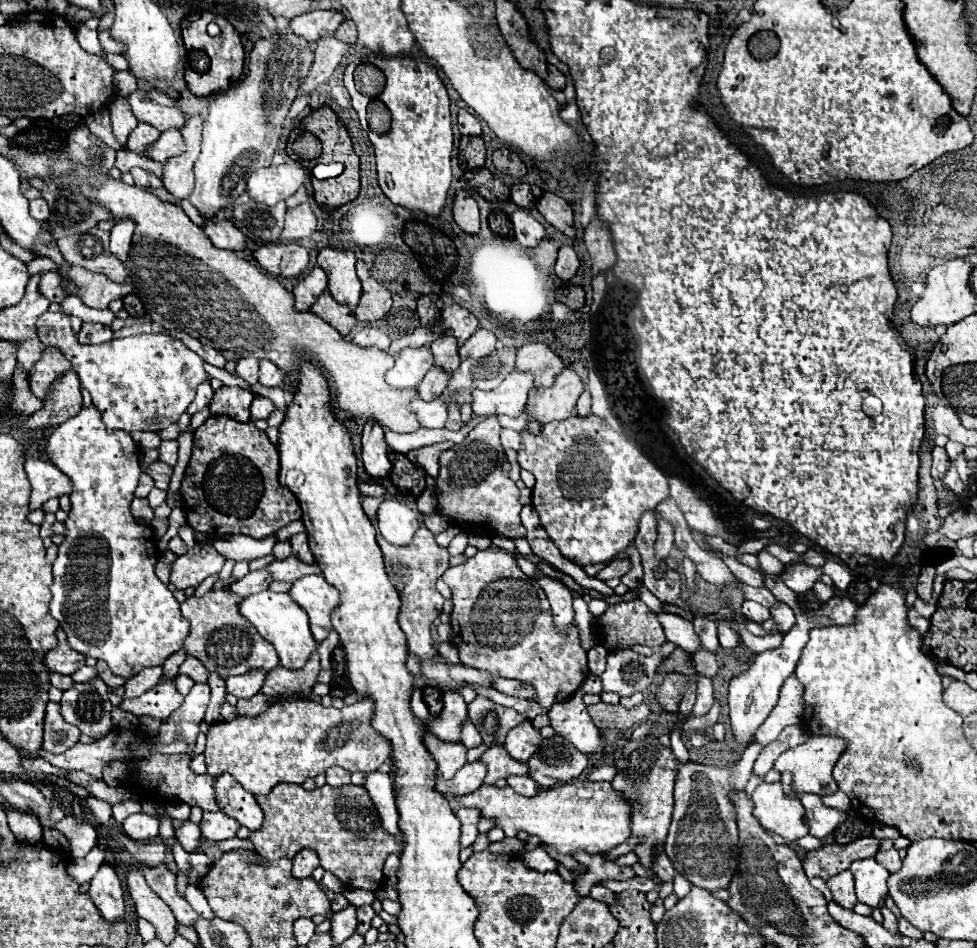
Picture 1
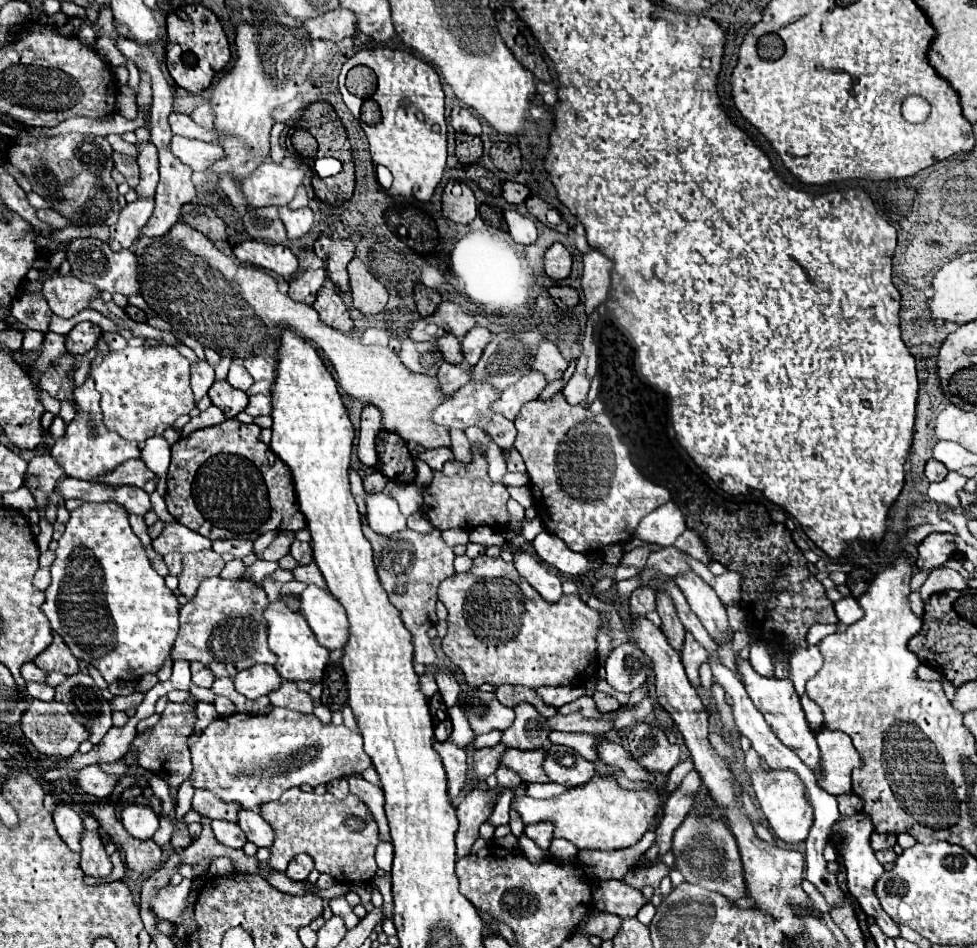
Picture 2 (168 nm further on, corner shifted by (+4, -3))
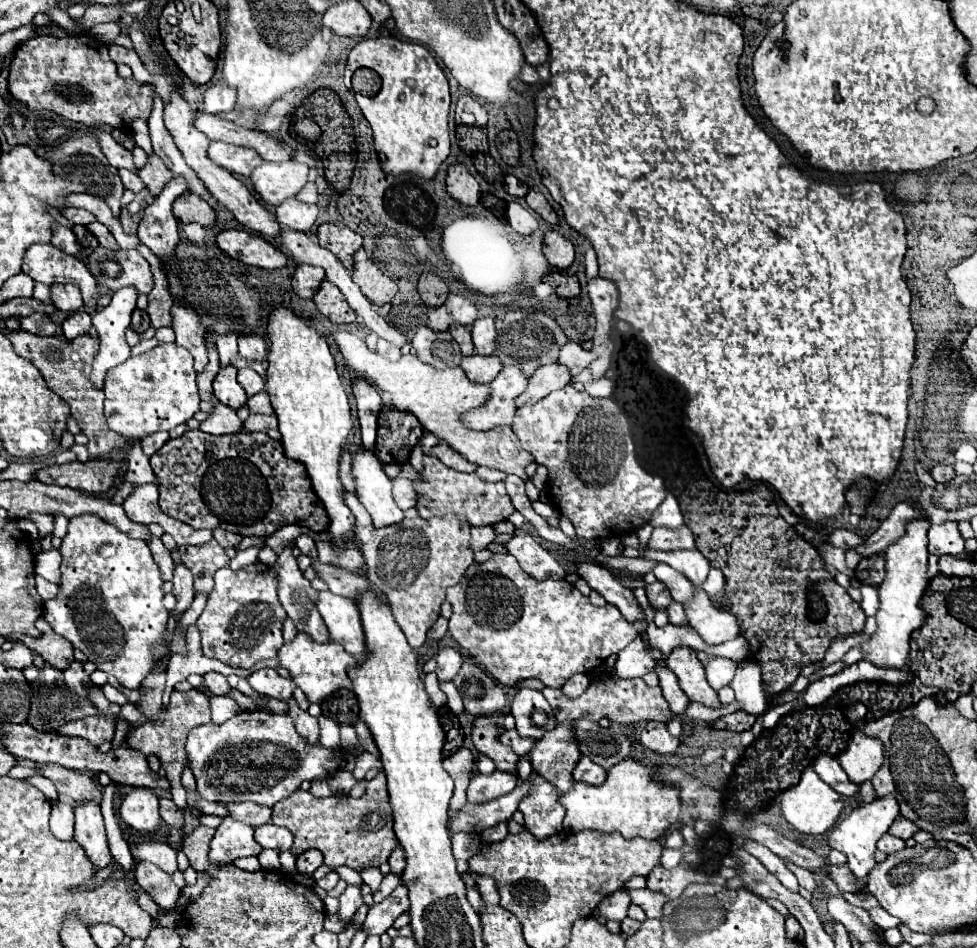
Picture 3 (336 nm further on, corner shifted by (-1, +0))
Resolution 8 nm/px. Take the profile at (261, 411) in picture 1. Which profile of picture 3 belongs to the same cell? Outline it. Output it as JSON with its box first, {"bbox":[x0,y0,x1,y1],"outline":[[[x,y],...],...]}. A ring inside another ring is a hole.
{"bbox":[248,391,274,415],"outline":[[[262,391],[262,393],[256,393],[254,397],[248,399],[248,409],[252,413],[264,413],[264,415],[274,415],[274,409],[270,405],[270,399],[268,399],[268,393]]]}

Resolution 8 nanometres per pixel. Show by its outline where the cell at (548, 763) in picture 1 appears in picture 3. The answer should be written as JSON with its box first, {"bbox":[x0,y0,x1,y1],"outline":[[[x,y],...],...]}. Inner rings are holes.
{"bbox":[574,757,606,785],"outline":[[[582,757],[574,769],[574,779],[584,781],[588,785],[600,785],[606,779],[606,769],[592,763],[588,757]]]}

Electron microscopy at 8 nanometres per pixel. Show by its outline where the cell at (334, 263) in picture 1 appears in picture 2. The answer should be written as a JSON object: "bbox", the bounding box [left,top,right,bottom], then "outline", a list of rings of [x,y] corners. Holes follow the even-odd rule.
{"bbox":[315,238,355,292],"outline":[[[319,238],[315,242],[315,254],[323,260],[327,278],[339,288],[341,292],[349,292],[349,276],[347,276],[347,264],[351,262],[355,252],[355,246],[351,240],[329,240]]]}

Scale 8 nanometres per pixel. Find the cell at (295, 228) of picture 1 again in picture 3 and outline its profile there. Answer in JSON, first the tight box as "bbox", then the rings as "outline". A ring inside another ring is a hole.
{"bbox":[276,199,318,231],"outline":[[[286,199],[282,205],[276,207],[278,221],[294,231],[310,231],[318,217],[318,207],[302,203],[298,199]]]}

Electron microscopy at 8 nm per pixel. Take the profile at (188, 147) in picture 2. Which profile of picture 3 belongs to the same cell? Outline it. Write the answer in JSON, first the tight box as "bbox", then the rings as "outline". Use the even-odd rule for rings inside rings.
{"bbox":[208,141,264,177],"outline":[[[218,141],[210,145],[208,157],[220,167],[232,171],[234,175],[244,175],[244,177],[248,177],[260,163],[264,163],[260,155],[248,147],[236,147]]]}

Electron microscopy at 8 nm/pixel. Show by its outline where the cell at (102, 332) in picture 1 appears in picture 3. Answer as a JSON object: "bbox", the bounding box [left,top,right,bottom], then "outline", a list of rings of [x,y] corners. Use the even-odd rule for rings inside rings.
{"bbox":[62,311,92,341],"outline":[[[76,311],[62,323],[62,329],[64,329],[64,335],[68,341],[72,341],[78,335],[88,333],[90,327],[92,327],[92,319],[86,311]]]}

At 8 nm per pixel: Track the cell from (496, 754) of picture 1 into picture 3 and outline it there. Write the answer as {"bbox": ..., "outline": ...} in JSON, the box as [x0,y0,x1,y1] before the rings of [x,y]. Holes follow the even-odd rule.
{"bbox":[528,723,582,793],"outline":[[[558,723],[528,755],[532,759],[532,767],[542,779],[558,787],[562,793],[572,789],[572,771],[582,757],[576,747],[576,735],[572,735],[572,723]]]}

